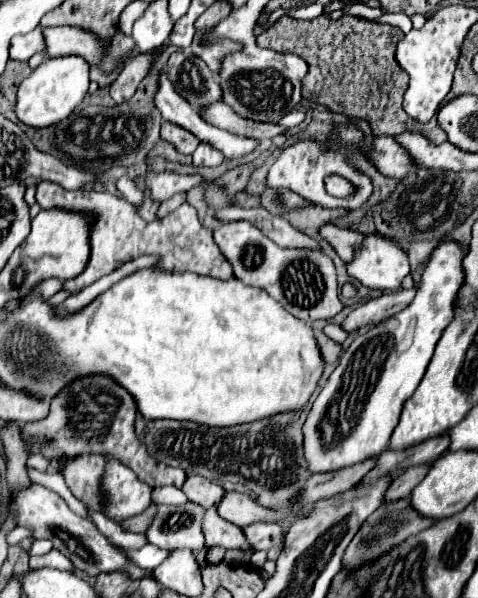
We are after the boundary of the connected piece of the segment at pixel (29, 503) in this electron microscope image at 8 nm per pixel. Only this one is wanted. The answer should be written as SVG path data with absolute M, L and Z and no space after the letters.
M32 483L28 489L22 489L16 493L16 519L18 525L28 527L36 539L50 539L54 543L54 549L58 549L64 557L72 559L74 567L88 573L90 577L96 577L98 573L108 573L108 571L126 571L130 577L138 579L148 575L150 571L138 569L132 565L124 553L114 547L94 525L90 519L80 517L68 509L68 505L60 499L58 493Z

